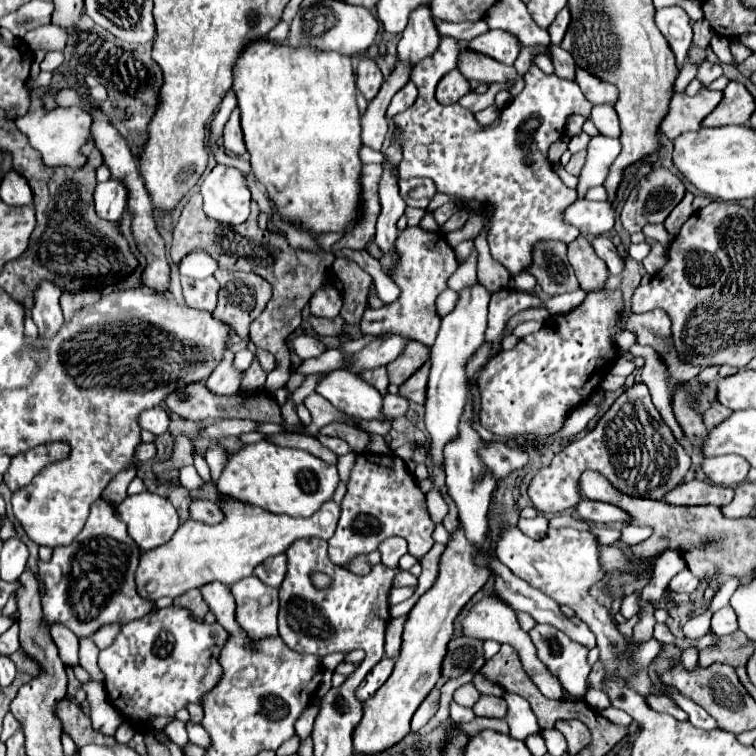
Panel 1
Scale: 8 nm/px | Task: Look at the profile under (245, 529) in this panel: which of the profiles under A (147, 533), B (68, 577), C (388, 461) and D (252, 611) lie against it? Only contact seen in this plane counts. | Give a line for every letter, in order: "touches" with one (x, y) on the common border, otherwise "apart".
A: touches (165, 542)
B: touches (135, 582)
C: touches (337, 522)
D: touches (240, 579)

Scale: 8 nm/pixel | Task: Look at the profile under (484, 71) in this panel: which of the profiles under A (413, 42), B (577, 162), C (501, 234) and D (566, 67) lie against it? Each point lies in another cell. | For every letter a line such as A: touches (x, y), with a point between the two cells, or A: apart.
A: apart
B: apart
C: touches (458, 56)
D: apart

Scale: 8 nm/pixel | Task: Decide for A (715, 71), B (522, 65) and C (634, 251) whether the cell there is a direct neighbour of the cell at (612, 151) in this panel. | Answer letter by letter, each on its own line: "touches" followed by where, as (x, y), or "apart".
A: apart
B: apart
C: apart

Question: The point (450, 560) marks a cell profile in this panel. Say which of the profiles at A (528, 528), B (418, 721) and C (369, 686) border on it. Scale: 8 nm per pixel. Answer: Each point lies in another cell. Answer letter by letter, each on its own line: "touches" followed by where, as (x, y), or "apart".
A: apart
B: touches (417, 708)
C: touches (381, 684)

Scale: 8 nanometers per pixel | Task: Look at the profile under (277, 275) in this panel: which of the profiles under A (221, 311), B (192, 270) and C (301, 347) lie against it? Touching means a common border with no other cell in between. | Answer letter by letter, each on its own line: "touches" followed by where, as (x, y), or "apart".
A: touches (262, 278)
B: touches (202, 250)
C: touches (287, 346)

